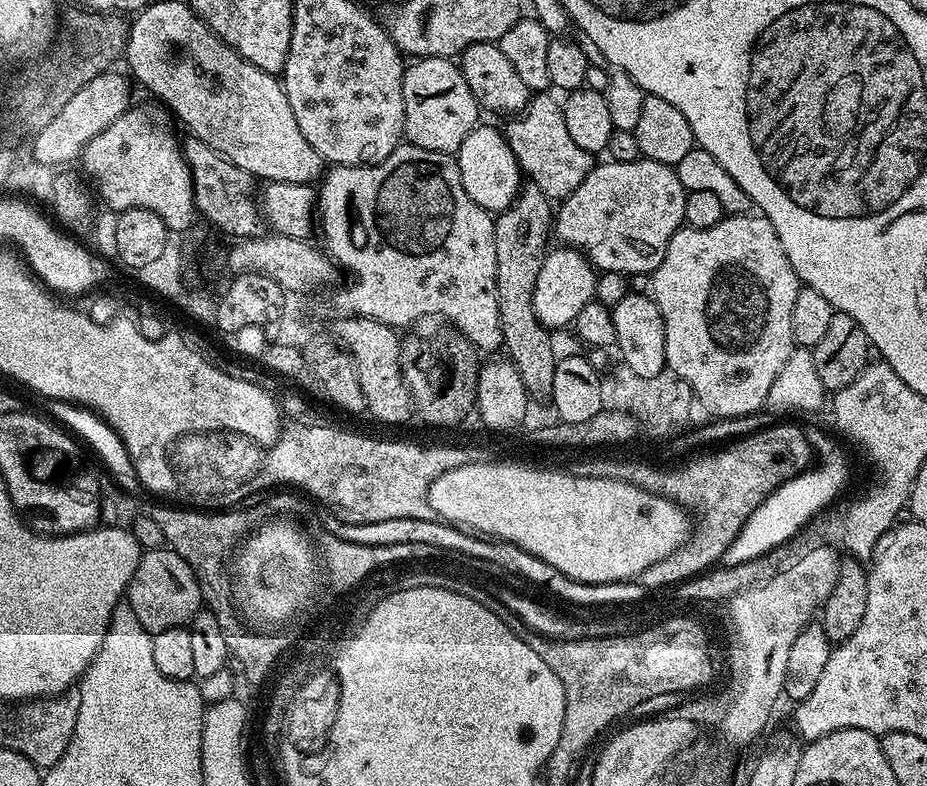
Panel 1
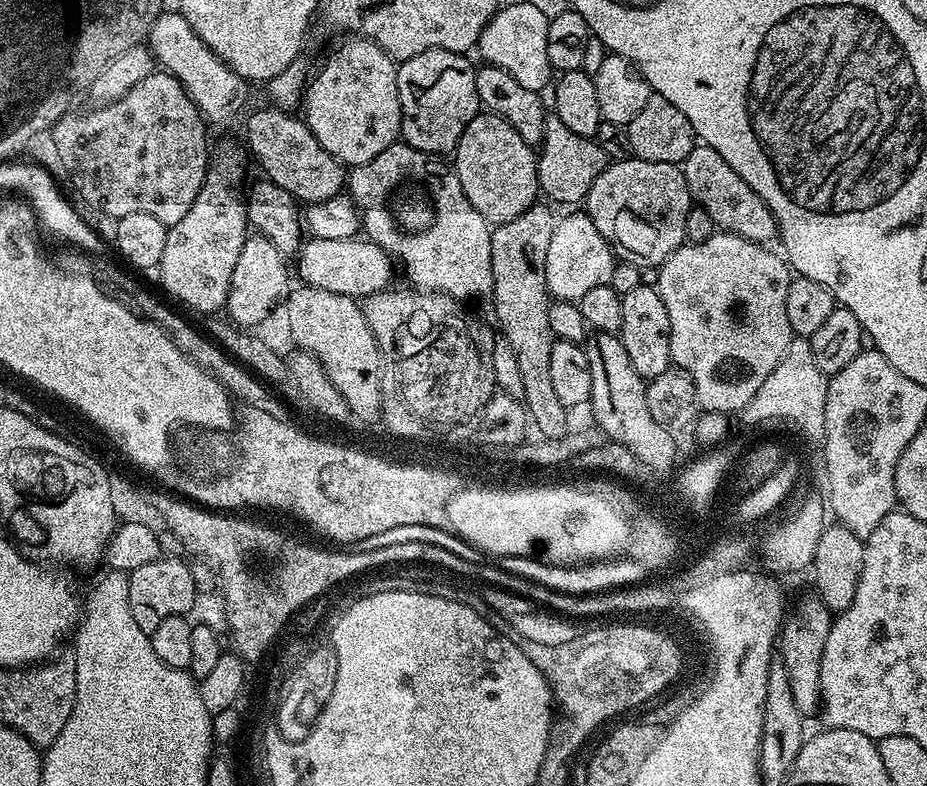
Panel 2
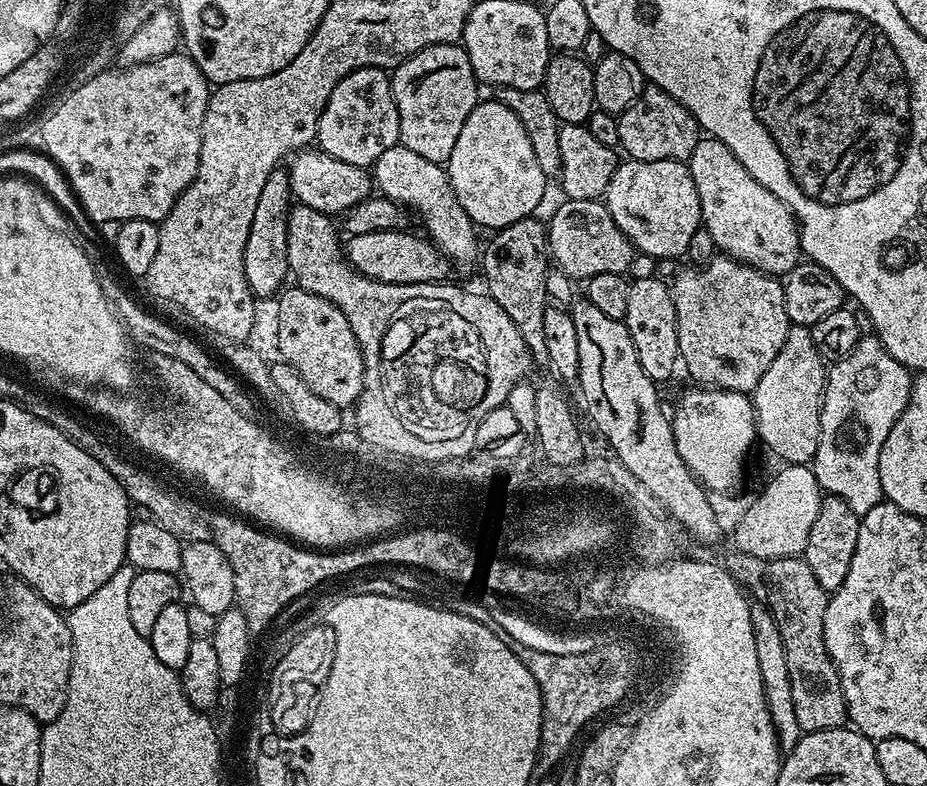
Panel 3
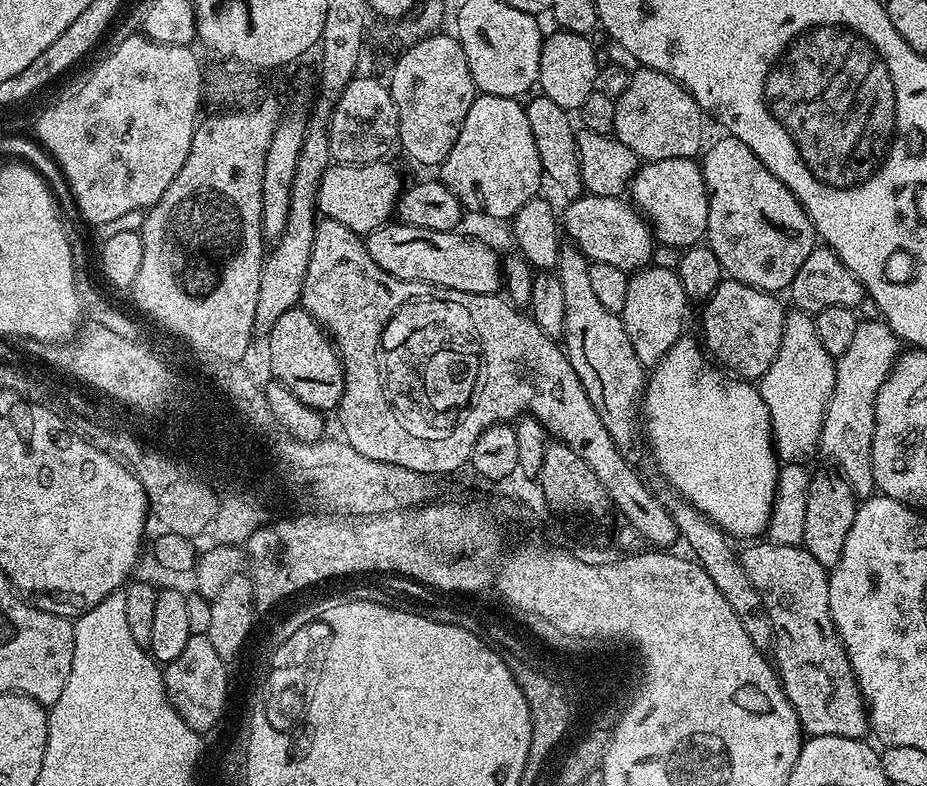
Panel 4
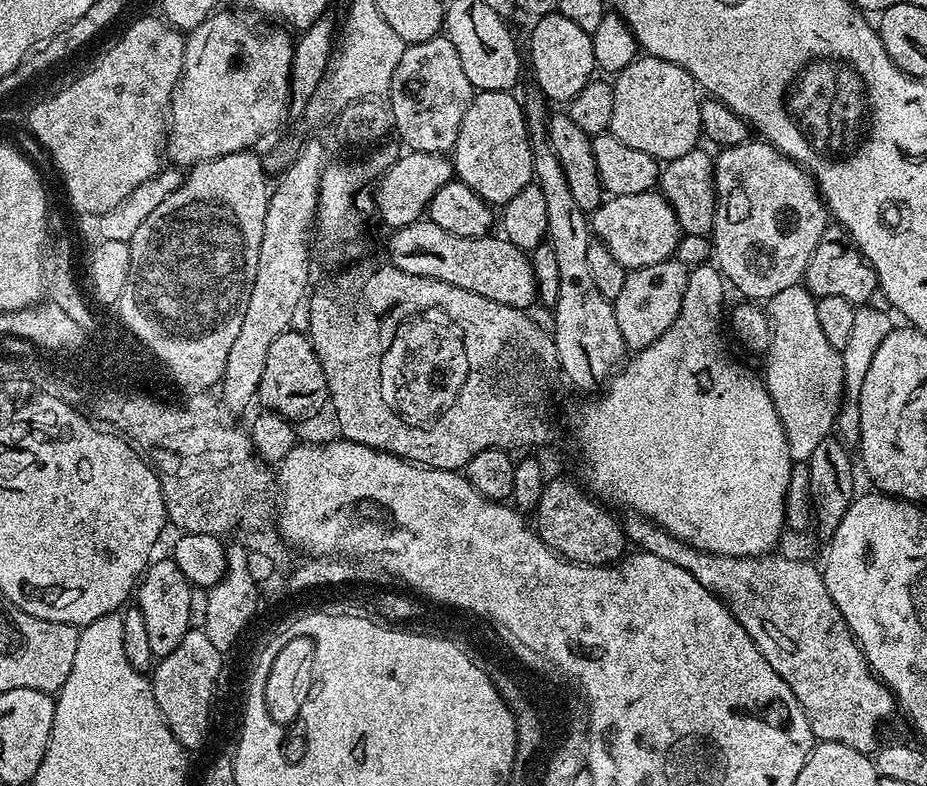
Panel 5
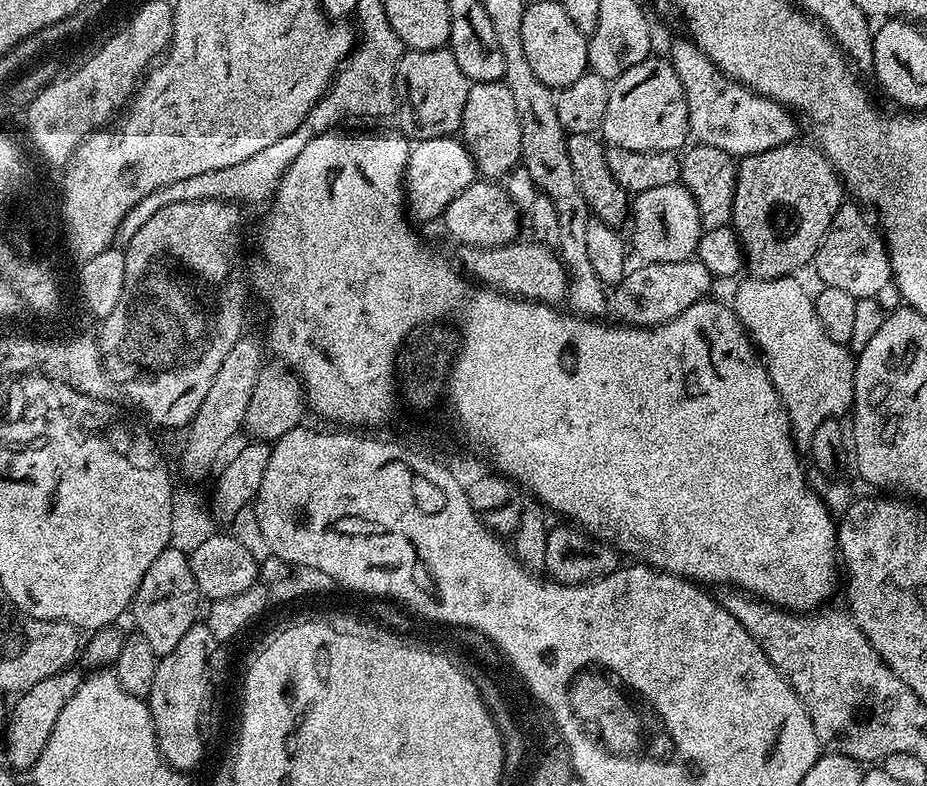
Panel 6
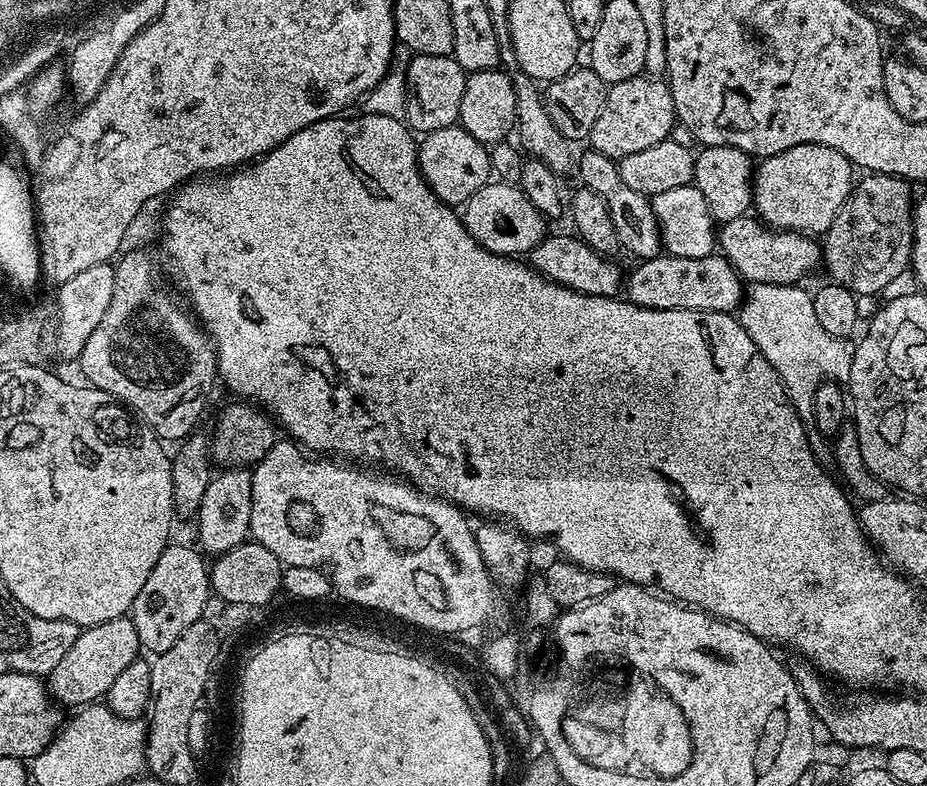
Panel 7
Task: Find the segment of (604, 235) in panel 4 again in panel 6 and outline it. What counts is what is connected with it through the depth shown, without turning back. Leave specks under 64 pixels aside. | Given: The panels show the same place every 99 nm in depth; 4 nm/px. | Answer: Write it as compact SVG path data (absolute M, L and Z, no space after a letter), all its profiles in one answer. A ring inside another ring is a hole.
M677 182L670 186L657 186L654 190L642 190L635 193L630 200L630 225L632 224L632 240L630 236L630 248L633 253L637 252L641 257L641 261L649 264L657 264L658 262L682 262L683 260L690 260L696 256L696 248L699 245L699 238L702 233L700 226L700 215L698 214L698 206L694 202L694 198L690 194L690 190L684 187L683 183Z

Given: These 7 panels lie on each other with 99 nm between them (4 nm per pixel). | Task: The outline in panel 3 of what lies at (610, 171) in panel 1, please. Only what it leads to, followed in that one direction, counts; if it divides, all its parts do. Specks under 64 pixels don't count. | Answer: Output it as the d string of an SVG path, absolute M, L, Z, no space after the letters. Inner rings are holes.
M631 158L617 163L614 178L604 190L602 203L608 208L610 218L626 234L637 253L655 256L657 261L672 260L675 256L683 257L690 246L690 238L702 227L698 189L694 187L694 178L690 178L687 163L682 160L633 160Z

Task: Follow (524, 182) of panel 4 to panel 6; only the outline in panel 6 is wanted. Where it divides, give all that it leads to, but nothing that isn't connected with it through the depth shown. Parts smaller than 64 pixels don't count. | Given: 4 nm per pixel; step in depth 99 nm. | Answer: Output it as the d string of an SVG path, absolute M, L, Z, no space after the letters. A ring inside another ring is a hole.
M495 80L469 83L466 110L462 110L459 135L481 177L503 178L520 164L522 138L518 131L518 113L514 107L514 98L503 82Z

